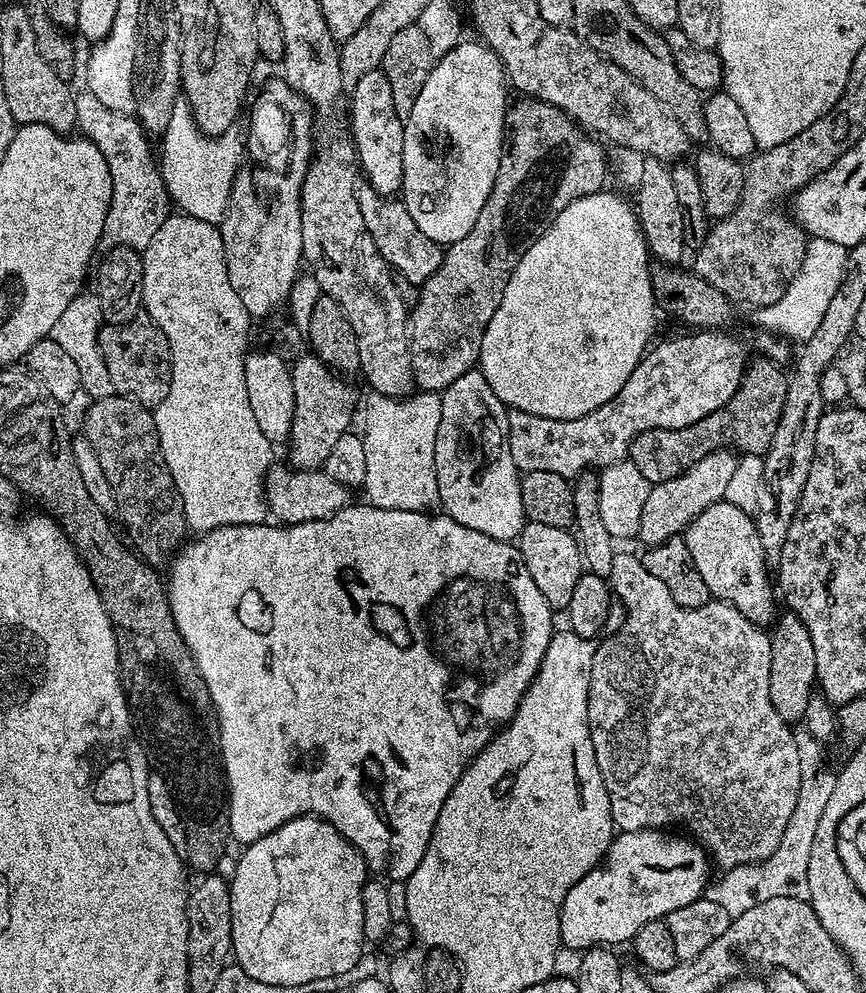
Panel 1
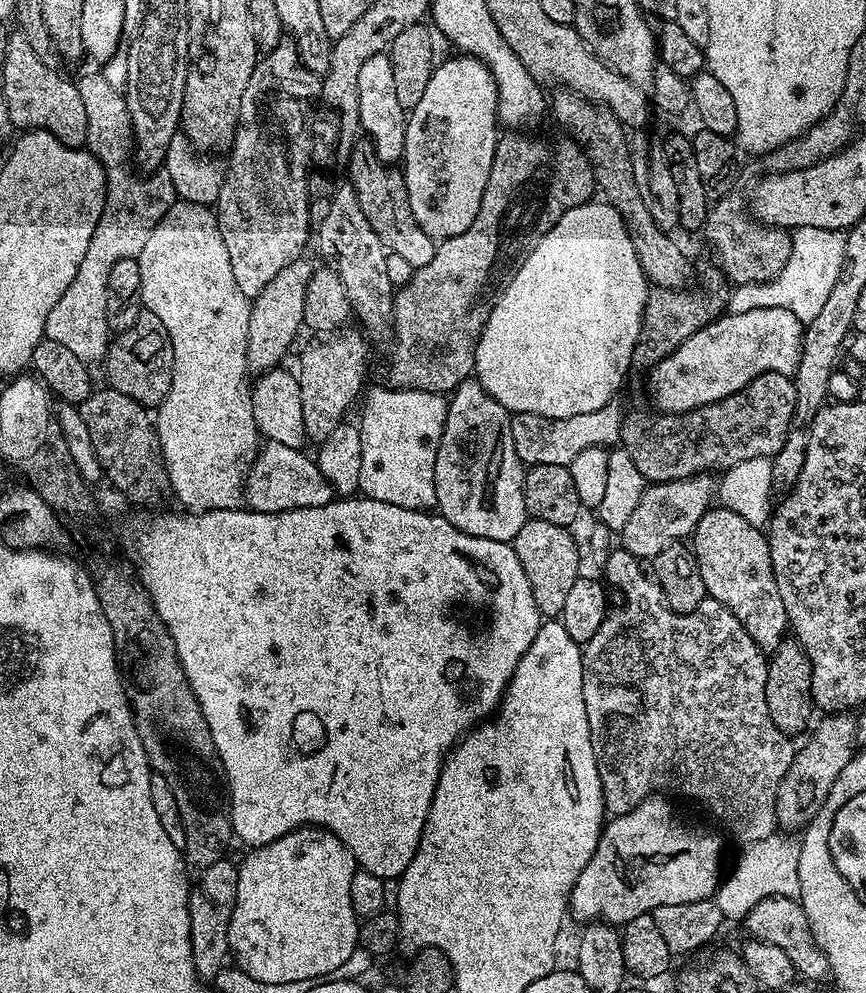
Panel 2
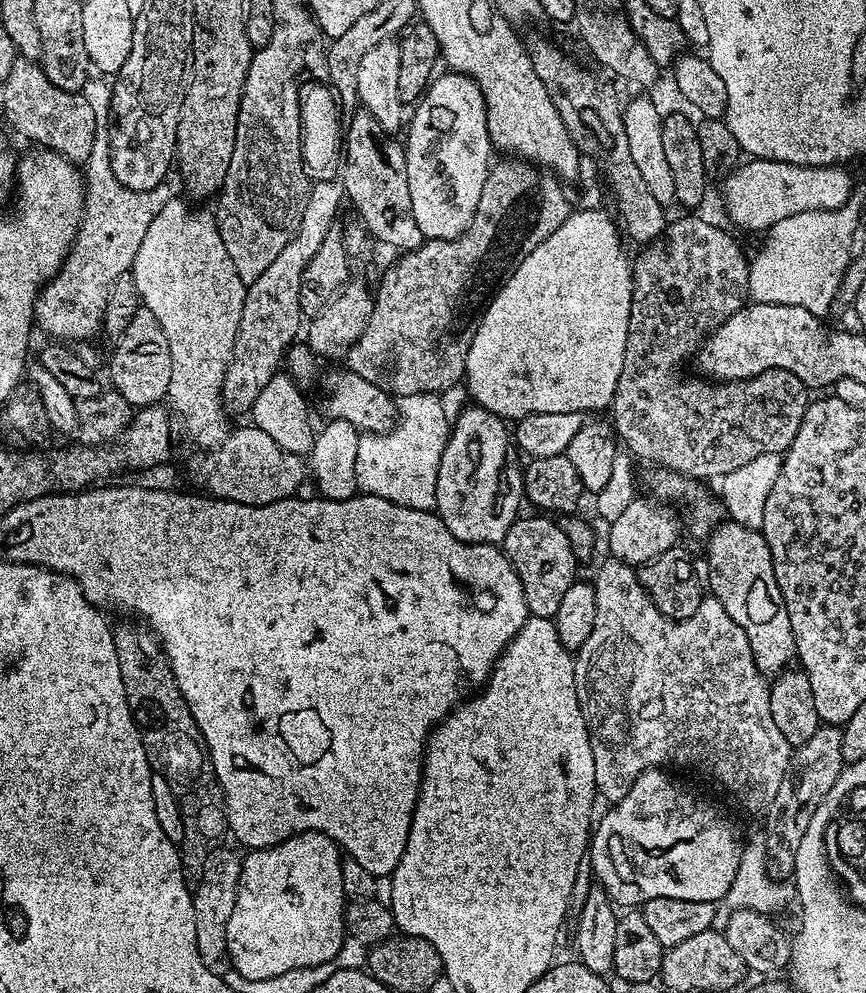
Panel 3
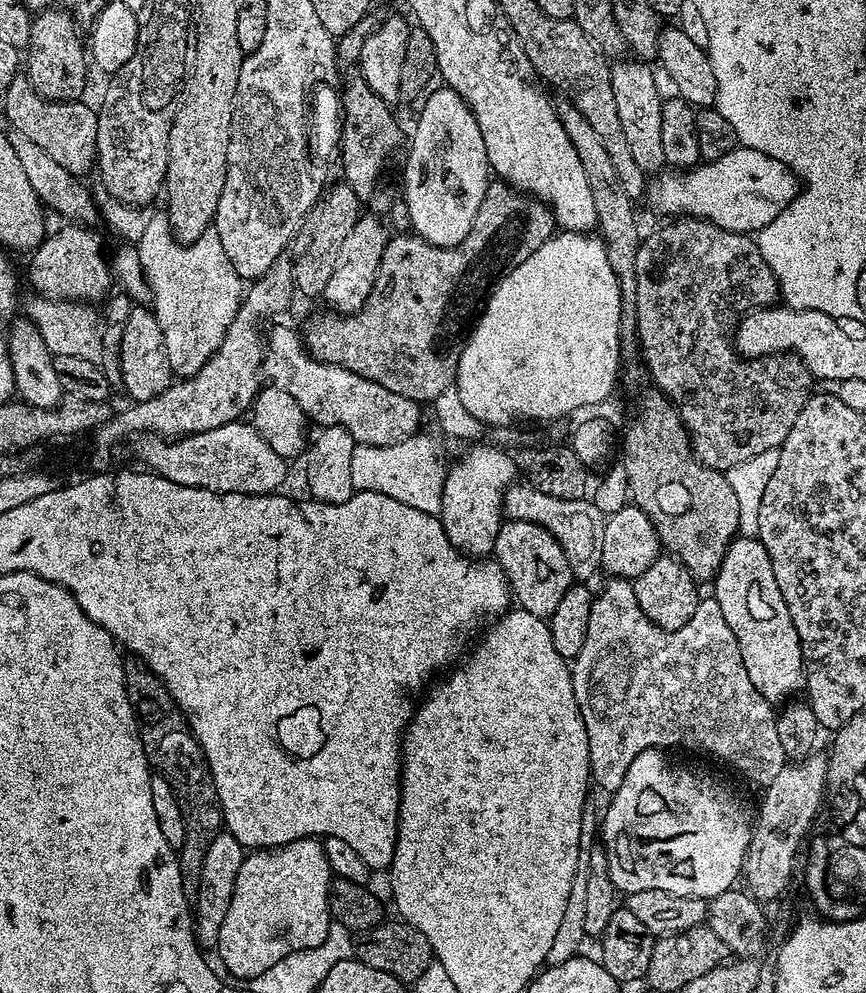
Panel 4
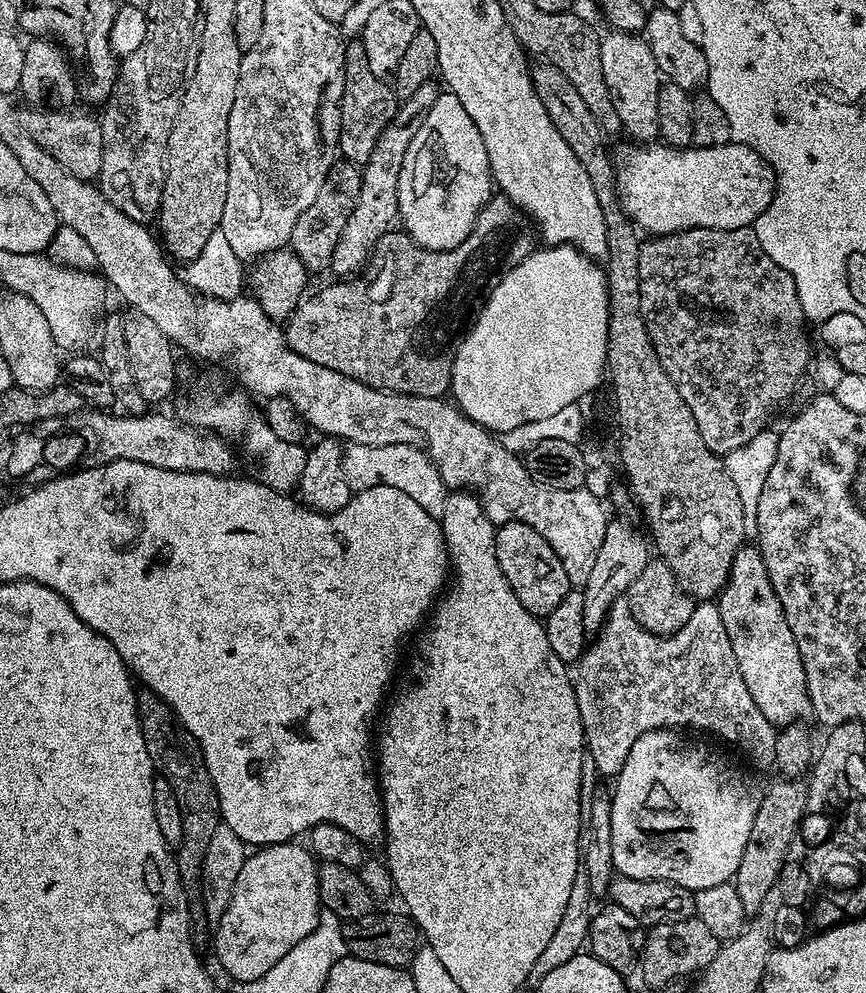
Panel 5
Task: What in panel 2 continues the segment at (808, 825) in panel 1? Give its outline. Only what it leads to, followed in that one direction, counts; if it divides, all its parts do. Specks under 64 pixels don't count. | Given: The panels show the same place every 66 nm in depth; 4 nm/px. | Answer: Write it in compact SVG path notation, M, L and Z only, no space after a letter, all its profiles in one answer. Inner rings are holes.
M776 834L768 839L745 845L732 872L725 875L715 894L715 902L727 921L745 919L758 902L767 897L780 896L797 899L800 894L798 882L799 841L794 837L780 838Z

